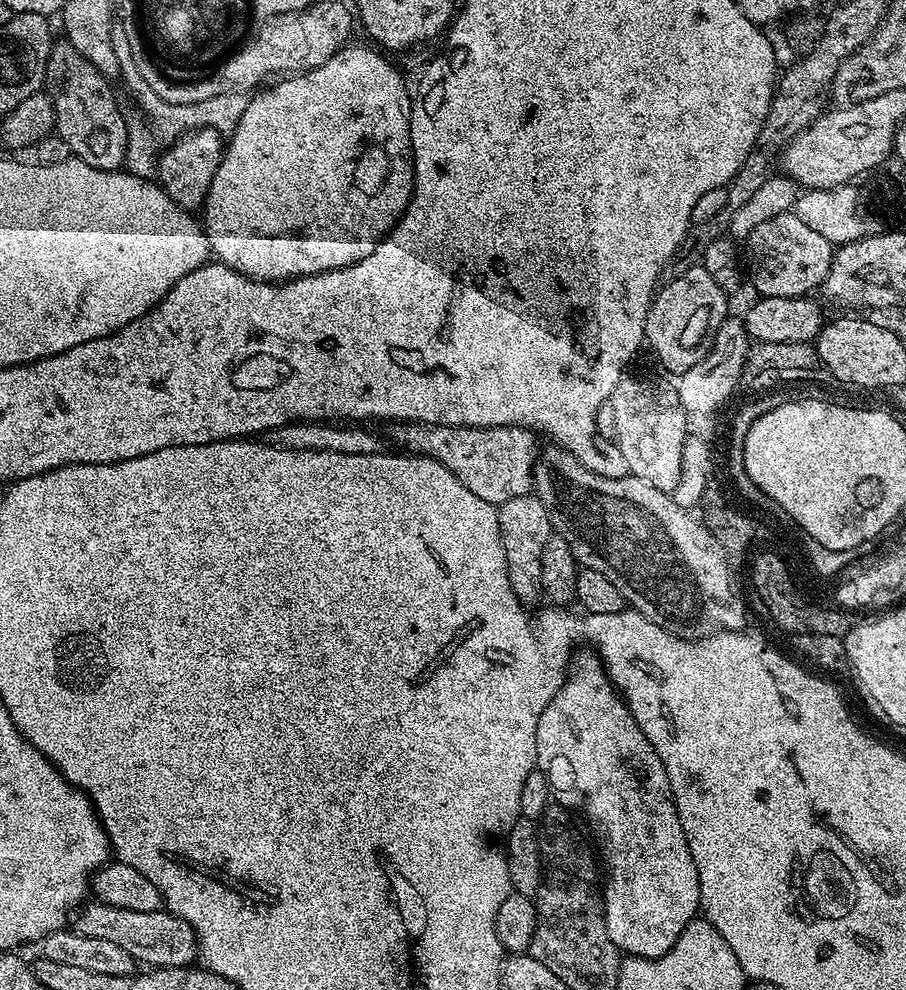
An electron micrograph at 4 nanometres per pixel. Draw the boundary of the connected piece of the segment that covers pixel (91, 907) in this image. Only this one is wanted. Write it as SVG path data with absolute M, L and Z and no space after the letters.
M88 902L75 913L75 931L86 934L86 938L103 938L106 942L114 942L126 950L136 960L137 965L153 968L186 968L197 959L198 949L194 930L185 920L178 918L167 910L147 912L146 910L122 910L118 906L110 906L99 902Z

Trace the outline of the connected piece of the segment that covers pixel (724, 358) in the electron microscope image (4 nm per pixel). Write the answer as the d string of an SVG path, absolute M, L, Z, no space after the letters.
M735 314L725 316L707 345L708 352L706 348L699 362L690 366L690 370L679 373L677 380L680 381L675 381L676 393L689 417L708 416L711 412L718 411L731 398L740 375L745 375L749 347L750 337L744 329L743 319Z

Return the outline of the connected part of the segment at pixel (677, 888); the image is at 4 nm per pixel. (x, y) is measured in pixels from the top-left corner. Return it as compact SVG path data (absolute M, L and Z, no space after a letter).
M573 651L563 686L558 690L558 694L554 694L554 698L550 698L546 710L542 710L542 718L538 718L534 737L536 767L542 774L546 774L546 782L550 782L552 800L559 807L567 808L573 813L581 812L604 835L604 860L608 863L609 884L603 885L602 899L604 901L606 930L610 934L614 946L628 956L641 956L647 960L653 960L669 952L674 946L674 942L678 942L682 930L686 930L686 926L691 920L697 919L700 912L698 866L694 866L690 846L686 846L686 834L682 830L682 822L678 818L678 810L674 806L670 778L666 778L666 766L662 766L662 758L658 758L658 750L654 750L654 746L650 746L650 738L646 738L646 734L642 734L642 726L638 726L638 722L634 722L634 714L630 714L623 696L617 692L615 684L608 677L608 671L600 661L599 655L595 651L587 651Z

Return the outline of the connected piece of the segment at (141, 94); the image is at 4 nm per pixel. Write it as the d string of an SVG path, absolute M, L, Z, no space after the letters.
M120 26L113 27L112 42L114 58L120 60L118 80L124 83L129 98L140 107L140 112L144 115L144 120L135 121L133 119L128 126L128 149L124 163L127 171L131 172L133 176L151 177L157 171L158 157L161 151L175 144L181 136L197 128L214 128L221 134L231 134L238 126L238 118L242 118L249 102L247 95L239 92L223 92L221 96L206 98L206 102L171 104L158 98L158 94L154 94L154 90L150 90L138 74L136 63L132 60L130 38L125 29L120 29Z

